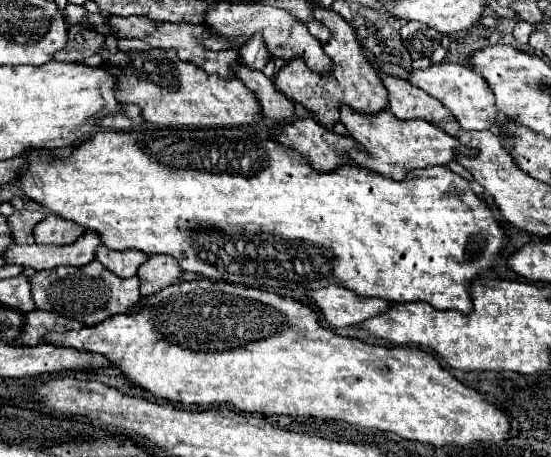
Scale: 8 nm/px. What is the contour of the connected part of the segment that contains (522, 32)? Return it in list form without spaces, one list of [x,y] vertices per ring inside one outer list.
[[[518,21],[516,23],[516,27],[514,27],[514,39],[518,41],[518,43],[522,43],[522,45],[526,45],[528,43],[528,37],[530,37],[530,33],[532,33],[532,25],[528,25],[526,21]]]

